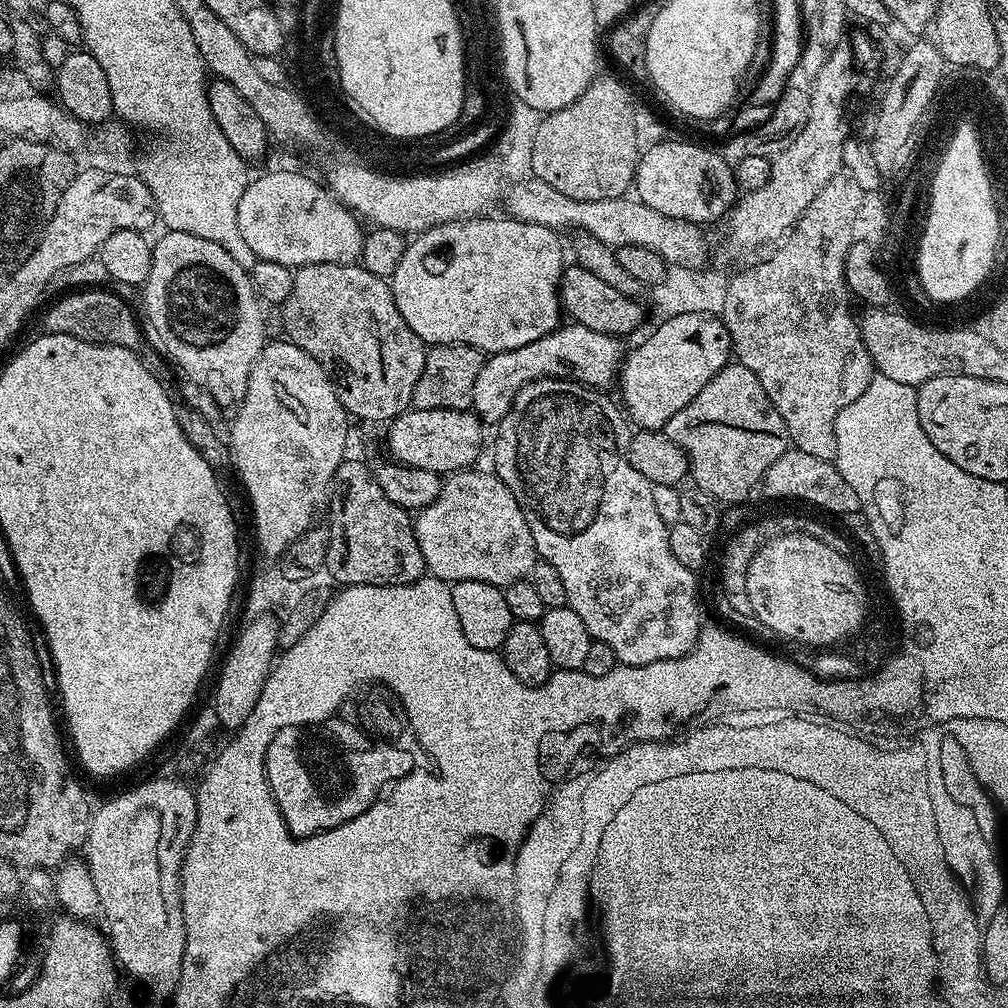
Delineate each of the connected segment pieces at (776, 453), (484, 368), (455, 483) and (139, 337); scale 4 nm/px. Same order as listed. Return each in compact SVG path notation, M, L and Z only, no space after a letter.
M729 362L721 372L714 374L714 378L710 378L710 382L706 382L706 386L702 386L702 390L698 390L698 394L694 394L694 398L690 402L686 402L686 406L682 406L682 410L678 410L678 414L674 414L674 418L670 418L670 422L666 422L662 430L670 438L670 442L674 442L688 456L691 483L706 494L710 494L724 506L746 499L752 488L754 490L759 485L766 470L770 470L770 466L774 466L774 462L778 462L778 458L782 458L782 454L787 452L790 447L786 422L782 422L782 414L778 414L778 410L774 410L774 402L770 402L770 398L766 398L766 390L762 390L762 382L758 382L758 378L754 378L754 374L750 374L750 370L746 370L746 366L742 366L738 362Z
M568 322L538 338L538 342L530 342L514 350L493 352L481 363L478 376L474 378L471 411L485 425L495 426L512 409L514 398L522 386L543 380L546 376L555 376L558 380L574 380L577 384L597 390L607 389L607 384L617 379L626 355L626 348L620 344L623 344L621 337L602 334L598 330Z
M461 470L445 475L440 485L440 493L437 494L436 497L425 506L425 508L419 509L419 511L415 513L414 519L412 520L412 529L416 535L416 541L418 542L418 550L422 550L425 569L427 569L431 575L437 576L438 579L445 582L473 580L474 582L490 582L497 586L513 584L515 580L525 579L530 569L537 562L538 557L536 555L536 547L534 546L534 534L530 534L530 526L526 522L526 518L522 514L522 510L514 498L514 494L510 494L508 487L491 471L476 471L477 470Z
M72 290L72 291L69 291L69 292L67 293L69 296L64 296L64 297L62 297L61 300L58 301L57 304L54 305L53 308L50 309L48 313L45 314L45 316L44 316L44 328L43 328L43 331L44 331L45 333L53 332L54 334L70 334L71 336L73 336L74 338L78 338L78 339L81 340L82 342L90 342L91 344L109 344L110 346L122 346L122 347L125 348L126 350L130 350L134 355L136 355L137 358L139 358L139 360L142 362L142 366L146 366L146 370L150 370L150 374L154 374L154 378L155 378L156 381L158 381L159 384L162 386L162 390L166 390L169 394L176 394L176 393L179 393L179 392L181 391L181 381L178 379L178 376L177 376L176 372L173 371L173 365L172 365L171 363L166 362L165 357L162 355L162 353L161 353L161 351L160 351L160 349L159 349L159 347L157 347L157 345L156 345L155 343L153 343L153 341L152 341L151 339L149 339L149 337L146 335L145 329L142 327L141 321L138 319L138 316L137 316L137 320L138 320L138 321L136 321L136 316L135 316L134 313L132 313L132 308L131 308L131 306L128 305L127 302L124 301L122 297L120 297L120 296L115 296L115 294L112 293L112 292L104 292L104 291L108 291L108 290Z

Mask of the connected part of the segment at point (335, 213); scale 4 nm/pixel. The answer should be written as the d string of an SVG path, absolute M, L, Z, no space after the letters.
M272 171L257 180L249 179L238 202L238 230L256 259L278 262L293 270L307 264L357 263L366 232L360 229L356 213L331 191L317 187L305 173Z

